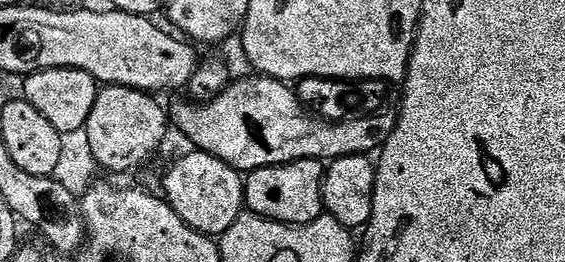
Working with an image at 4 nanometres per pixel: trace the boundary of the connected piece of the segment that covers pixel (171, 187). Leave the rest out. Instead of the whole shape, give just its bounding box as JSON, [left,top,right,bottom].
[163,150,245,238]

